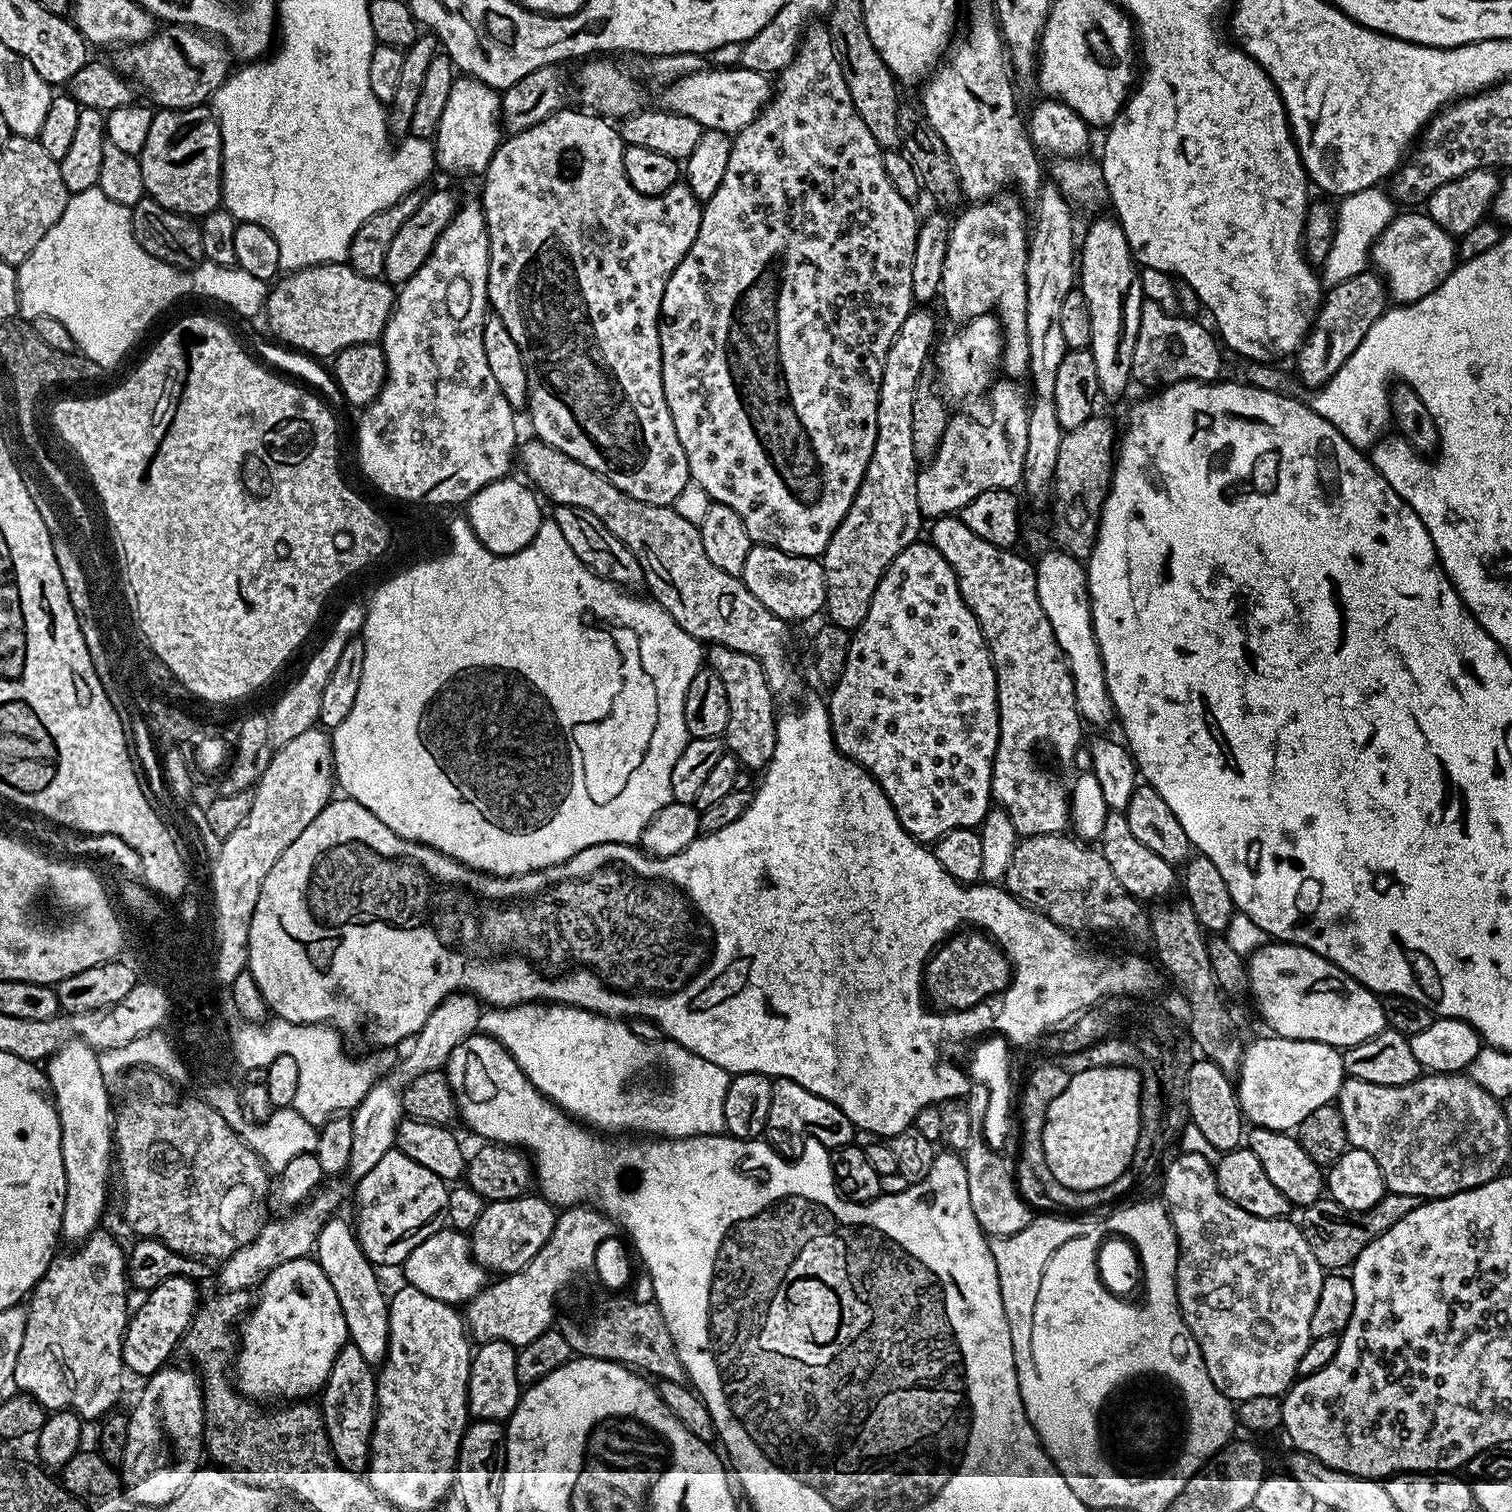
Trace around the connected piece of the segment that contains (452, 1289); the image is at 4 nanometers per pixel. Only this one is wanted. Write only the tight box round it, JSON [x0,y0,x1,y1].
[400,1227,488,1306]

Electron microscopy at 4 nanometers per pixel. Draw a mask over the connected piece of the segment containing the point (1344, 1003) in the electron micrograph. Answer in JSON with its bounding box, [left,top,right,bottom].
[1246,943,1386,1050]

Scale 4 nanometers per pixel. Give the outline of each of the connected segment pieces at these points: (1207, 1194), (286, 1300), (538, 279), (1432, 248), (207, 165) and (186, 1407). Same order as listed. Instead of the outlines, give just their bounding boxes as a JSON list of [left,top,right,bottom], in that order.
[[1162,1151,1326,1402],[234,1258,349,1402],[482,110,702,506],[1370,210,1457,305],[138,107,222,218],[122,1366,204,1506]]

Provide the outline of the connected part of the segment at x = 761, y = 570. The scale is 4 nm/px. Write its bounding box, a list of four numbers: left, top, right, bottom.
[740,544,826,622]

